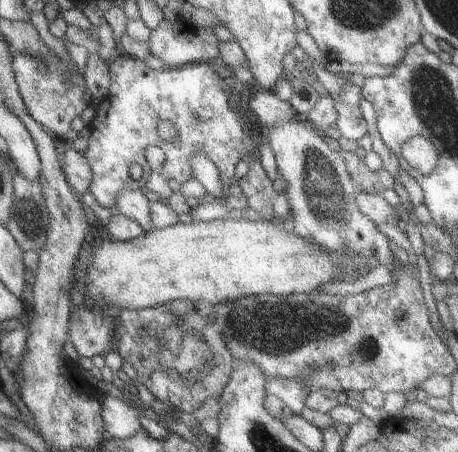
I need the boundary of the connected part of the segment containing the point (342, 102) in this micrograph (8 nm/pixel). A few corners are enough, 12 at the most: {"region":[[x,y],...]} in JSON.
{"region":[[346,84],[330,97],[333,134],[354,140],[367,134],[359,109],[361,89]]}

